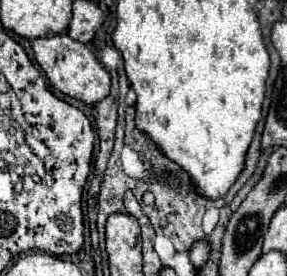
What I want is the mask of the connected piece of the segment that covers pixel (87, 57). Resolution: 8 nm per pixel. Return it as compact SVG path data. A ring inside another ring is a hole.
M55 34L51 38L37 38L33 42L33 54L39 66L43 68L43 72L47 74L47 78L51 80L51 84L63 94L77 98L85 104L97 104L109 96L109 88L111 88L109 72L105 70L103 64L99 64L95 54L85 44L73 40L71 36Z

